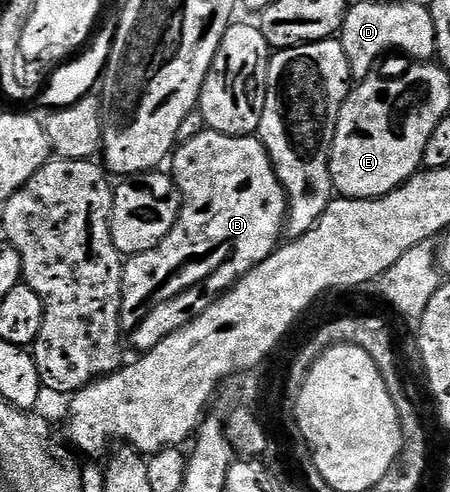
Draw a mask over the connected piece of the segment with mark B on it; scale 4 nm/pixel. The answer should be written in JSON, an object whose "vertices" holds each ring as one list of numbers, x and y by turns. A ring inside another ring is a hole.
{"vertices":[[211,129,201,130,199,133,193,134,193,137,190,141,186,141,185,143,180,143,179,146,175,148,174,154,171,156,170,164,172,163,172,168,170,168,170,174,173,179,176,181,176,187,180,190,181,204,180,204,180,220,174,225,174,229,170,229,170,233,167,237,161,241,158,246,154,249,150,249,146,253,142,253,141,255,133,255,131,258,125,262,124,265,124,276,122,277,122,293,120,294,120,330,126,336,127,342,128,339,133,343,134,346,137,347,137,352,143,353,145,351,152,350,157,338,164,338,169,335,171,331,176,330,178,327,184,327,191,321,191,319,195,319,197,317,203,316,203,311,206,312,211,308,212,303,215,299,219,297,219,295,223,295,225,291,228,290,229,287,232,287,235,283,237,283,242,276,247,273,250,269,254,269,257,267,259,263,262,261,266,261,266,257,270,257,273,251,276,250,278,244,281,242,280,234,283,236,286,231,286,220,288,217,288,194,284,191,284,186,280,183,280,178,276,176,276,170,272,168,272,158,268,155,267,149,264,147,264,144,260,142,259,138,249,137,246,135,223,135,222,133,218,133,217,131]]}

